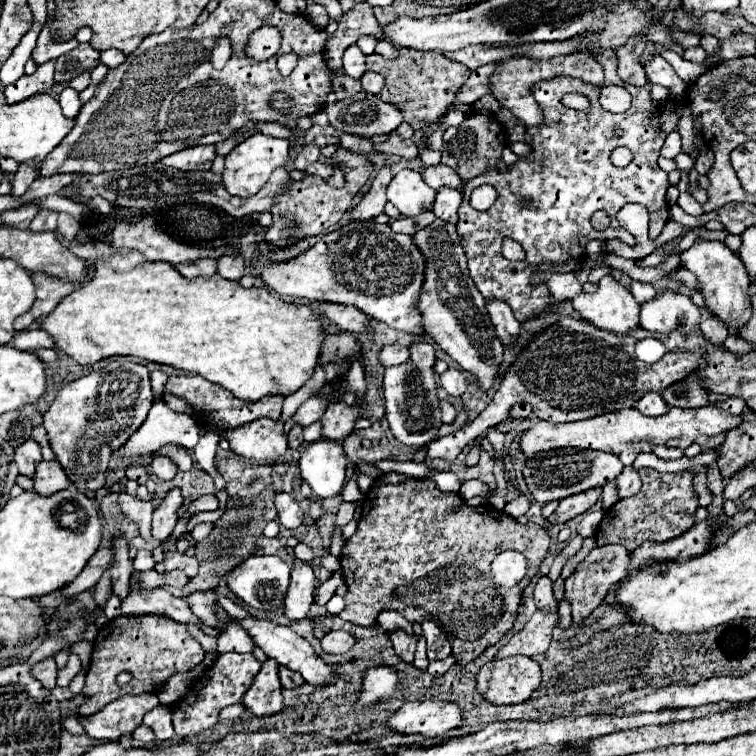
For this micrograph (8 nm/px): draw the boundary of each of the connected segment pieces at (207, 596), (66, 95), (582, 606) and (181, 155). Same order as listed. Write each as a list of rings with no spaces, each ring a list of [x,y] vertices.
[[[193,592],[187,596],[187,602],[189,606],[193,608],[193,612],[207,622],[207,626],[213,626],[213,628],[223,628],[229,620],[235,620],[235,618],[225,618],[223,622],[219,622],[215,618],[215,604],[217,604],[217,598],[213,592]]]
[[[65,88],[59,96],[59,104],[61,104],[61,110],[67,118],[75,118],[77,110],[81,108],[81,100],[79,100],[79,94],[73,90],[73,88]]]
[[[605,544],[605,546],[595,546],[587,558],[579,564],[579,568],[565,580],[565,596],[573,606],[573,620],[581,622],[583,618],[587,618],[593,608],[597,608],[605,596],[605,592],[617,584],[625,574],[627,574],[627,566],[631,564],[631,552],[621,548],[619,544]]]
[[[195,146],[195,148],[185,148],[179,150],[171,156],[165,156],[161,162],[169,168],[177,170],[209,170],[215,158],[215,146]]]

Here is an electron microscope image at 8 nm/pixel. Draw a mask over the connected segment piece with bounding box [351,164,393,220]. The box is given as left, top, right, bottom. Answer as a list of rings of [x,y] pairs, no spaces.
[[[385,164],[385,166],[377,172],[377,176],[373,178],[369,192],[367,192],[367,194],[361,198],[361,202],[353,208],[353,212],[351,212],[351,218],[353,218],[353,220],[369,220],[369,218],[375,218],[377,214],[383,212],[383,208],[385,208],[385,204],[387,204],[385,190],[387,190],[387,184],[389,184],[391,178],[393,178],[391,166]]]

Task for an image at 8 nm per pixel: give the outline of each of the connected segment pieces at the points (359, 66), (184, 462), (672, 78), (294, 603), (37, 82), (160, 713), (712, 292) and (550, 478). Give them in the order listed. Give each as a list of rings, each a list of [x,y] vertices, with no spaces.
[[[357,44],[349,46],[343,52],[343,72],[351,78],[361,78],[365,74],[365,54],[359,50]]]
[[[165,446],[165,448],[161,448],[161,452],[157,452],[157,454],[169,456],[169,458],[179,466],[179,470],[191,470],[193,458],[191,458],[191,454],[189,454],[187,448],[181,448],[181,446]]]
[[[653,56],[653,60],[645,64],[645,72],[651,84],[659,84],[669,90],[669,100],[681,100],[685,96],[687,84],[677,76],[673,66],[663,56]]]
[[[299,562],[291,570],[291,586],[285,598],[285,616],[289,620],[301,620],[309,614],[315,584],[315,570],[307,562]]]
[[[45,62],[41,64],[35,74],[31,76],[21,76],[17,82],[5,86],[5,98],[7,102],[15,104],[15,102],[21,102],[33,94],[41,94],[45,92],[47,88],[51,88],[55,82],[53,82],[53,74],[55,74],[55,62]]]
[[[165,704],[155,706],[151,712],[145,714],[143,724],[149,726],[155,732],[157,740],[169,740],[173,736],[173,722],[171,722],[171,710]]]
[[[699,240],[693,242],[691,248],[687,248],[681,254],[681,266],[691,270],[701,286],[701,292],[705,296],[705,308],[725,320],[725,324],[731,328],[741,328],[749,316],[751,316],[751,300],[749,300],[749,286],[751,280],[745,272],[745,264],[741,258],[725,244],[719,240]]]
[[[555,450],[547,454],[539,454],[527,460],[523,468],[525,482],[537,502],[551,502],[561,500],[579,492],[585,492],[595,486],[605,486],[607,482],[615,480],[617,474],[623,470],[621,460],[615,454],[599,452],[599,450]]]

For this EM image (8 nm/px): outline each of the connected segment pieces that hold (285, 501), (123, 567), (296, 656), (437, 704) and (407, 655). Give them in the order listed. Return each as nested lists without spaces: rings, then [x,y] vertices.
[[[285,492],[277,494],[275,496],[275,508],[277,508],[277,514],[279,514],[279,522],[285,528],[293,530],[293,528],[297,528],[297,526],[303,524],[305,514],[303,514],[303,510],[299,508],[299,504],[289,494],[285,494]]]
[[[113,538],[115,546],[115,566],[111,570],[111,582],[113,582],[113,592],[123,600],[129,594],[129,576],[133,572],[133,562],[129,558],[129,546],[127,540],[123,538]]]
[[[245,618],[245,620],[239,620],[241,626],[249,628],[249,634],[253,636],[253,642],[263,648],[263,652],[277,660],[279,664],[291,668],[291,670],[299,670],[301,676],[309,682],[309,684],[327,684],[327,682],[333,682],[333,670],[315,654],[315,650],[311,648],[311,644],[301,638],[299,634],[295,634],[291,628],[287,626],[279,626],[279,624],[273,624],[273,622],[267,622],[267,620],[259,620],[259,618]]]
[[[423,700],[423,702],[403,702],[403,706],[389,718],[387,726],[413,734],[419,732],[427,738],[443,736],[447,730],[457,728],[463,720],[463,712],[455,702]]]
[[[393,630],[393,632],[389,632],[389,638],[391,638],[391,642],[393,642],[395,652],[401,656],[401,660],[413,662],[417,636],[415,636],[415,634],[407,634],[405,630]]]

